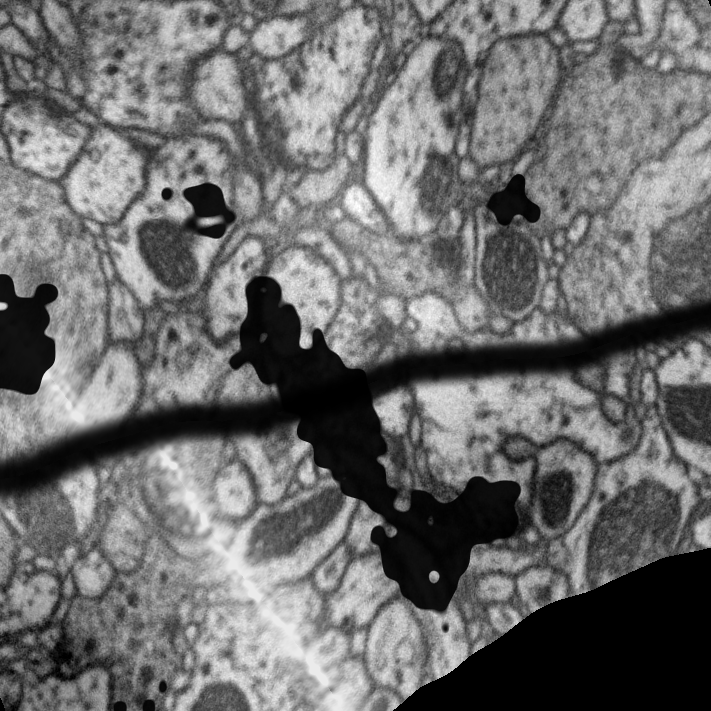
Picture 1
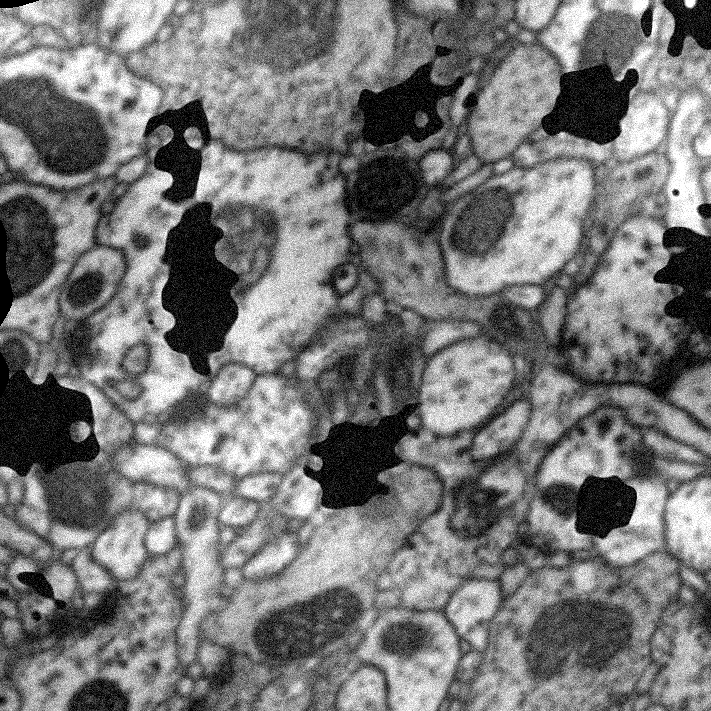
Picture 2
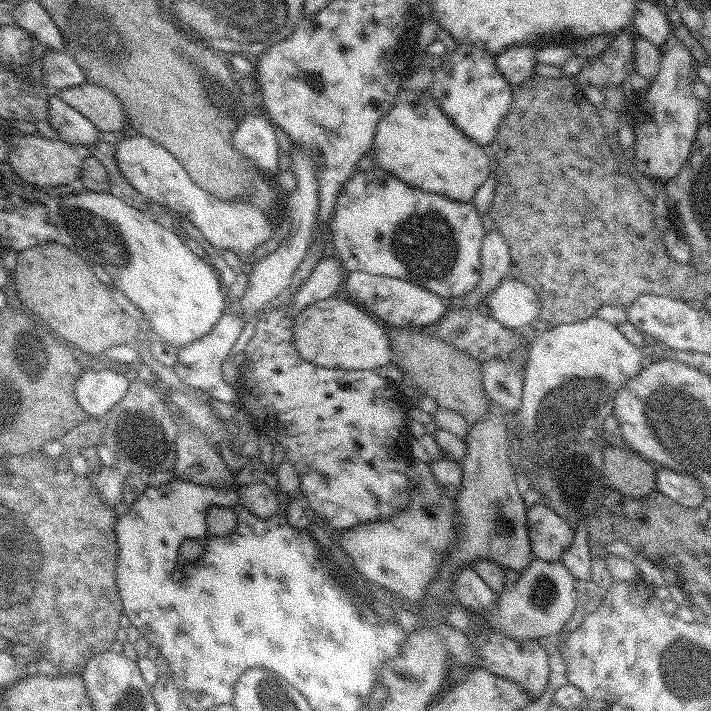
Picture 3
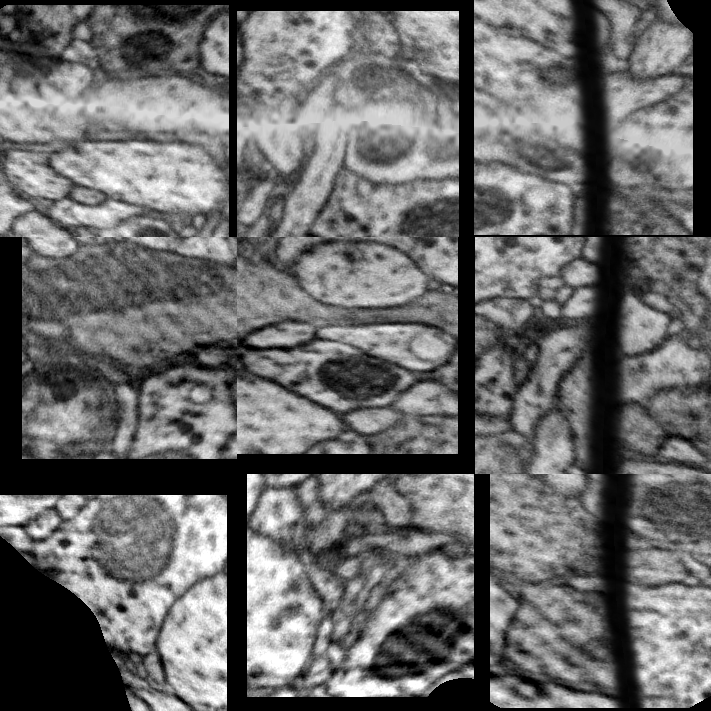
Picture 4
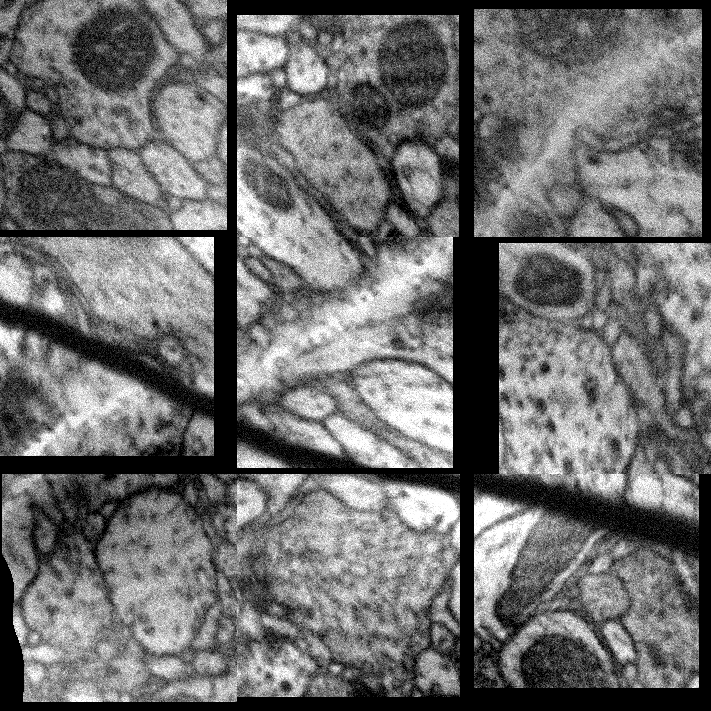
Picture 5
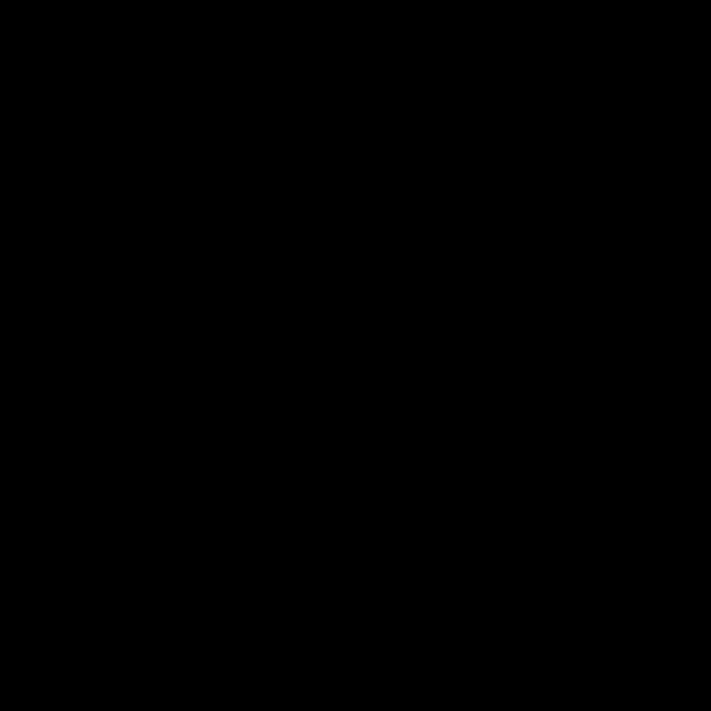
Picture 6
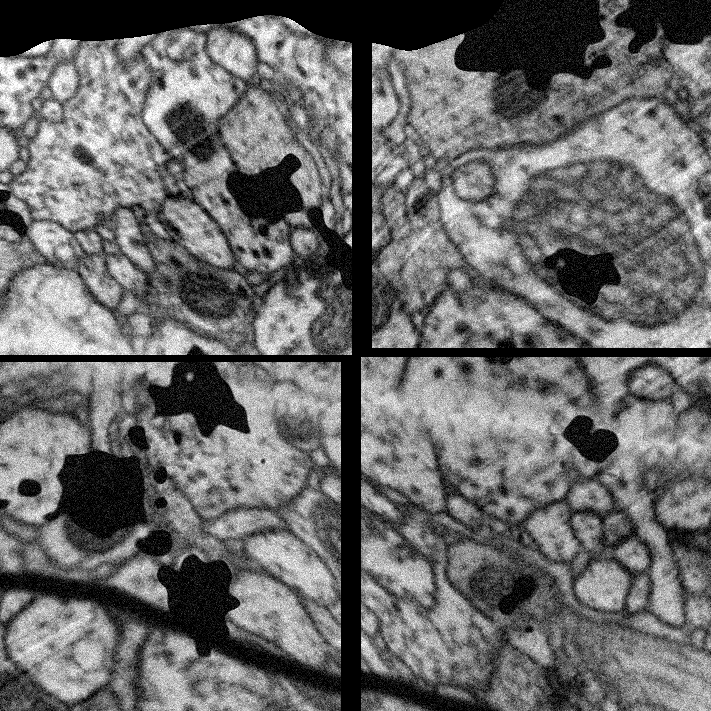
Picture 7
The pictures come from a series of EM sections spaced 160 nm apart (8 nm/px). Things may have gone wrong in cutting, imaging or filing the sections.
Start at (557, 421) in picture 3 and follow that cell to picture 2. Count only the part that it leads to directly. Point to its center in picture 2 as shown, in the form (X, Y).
(418, 652)

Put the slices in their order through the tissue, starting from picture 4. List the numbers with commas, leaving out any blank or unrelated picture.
4, 5, 3, 1, 2, 7

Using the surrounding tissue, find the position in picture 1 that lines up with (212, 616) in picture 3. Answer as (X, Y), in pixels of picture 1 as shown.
(553, 388)

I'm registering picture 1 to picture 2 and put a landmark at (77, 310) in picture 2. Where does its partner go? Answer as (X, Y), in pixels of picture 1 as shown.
(551, 508)

